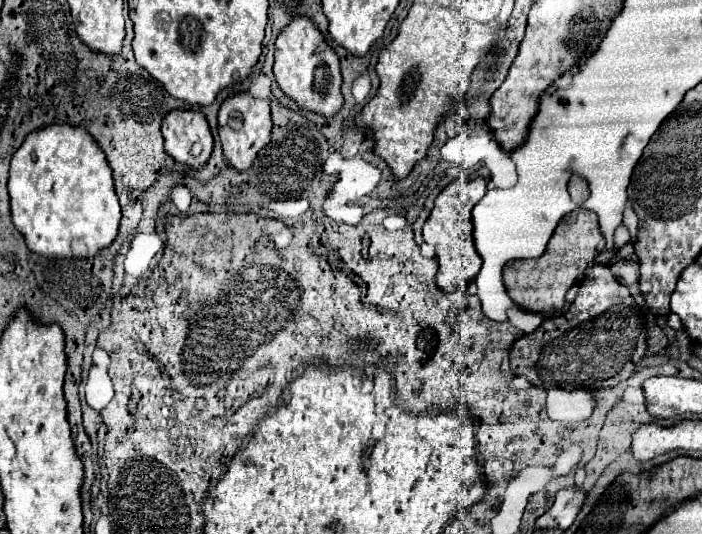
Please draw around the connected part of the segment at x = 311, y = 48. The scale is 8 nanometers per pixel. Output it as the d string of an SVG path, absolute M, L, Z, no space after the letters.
M298 16L292 18L292 22L276 38L274 78L280 90L298 108L320 114L326 120L330 120L344 106L344 96L340 92L342 86L340 60L308 18L298 18Z

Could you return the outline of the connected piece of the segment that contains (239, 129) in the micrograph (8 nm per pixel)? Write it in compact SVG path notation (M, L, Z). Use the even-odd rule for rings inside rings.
M248 92L230 96L228 100L224 100L224 104L220 106L220 112L218 112L218 136L220 136L222 148L224 148L226 162L238 172L248 170L254 164L260 150L264 146L268 146L272 140L270 102L254 98Z

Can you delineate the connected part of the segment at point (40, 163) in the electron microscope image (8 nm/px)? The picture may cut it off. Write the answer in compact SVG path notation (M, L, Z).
M54 124L28 134L24 144L12 156L8 192L10 192L12 222L16 230L24 236L26 246L40 256L72 258L72 242L78 240L86 244L88 258L94 258L98 252L108 248L118 236L122 212L120 212L118 196L114 192L112 170L106 162L104 152L92 140L92 136L86 134L84 128Z

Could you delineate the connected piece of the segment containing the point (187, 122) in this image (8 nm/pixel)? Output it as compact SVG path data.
M172 110L162 120L166 154L176 162L200 170L212 156L212 132L206 118L192 110Z

